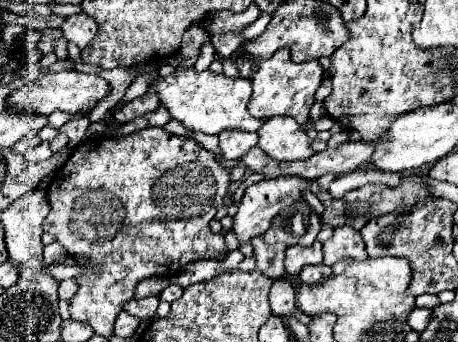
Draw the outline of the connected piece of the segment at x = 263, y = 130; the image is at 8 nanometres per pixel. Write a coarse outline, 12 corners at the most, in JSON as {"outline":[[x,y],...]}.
{"outline":[[289,116],[259,128],[259,148],[275,160],[313,156],[305,130]]}

